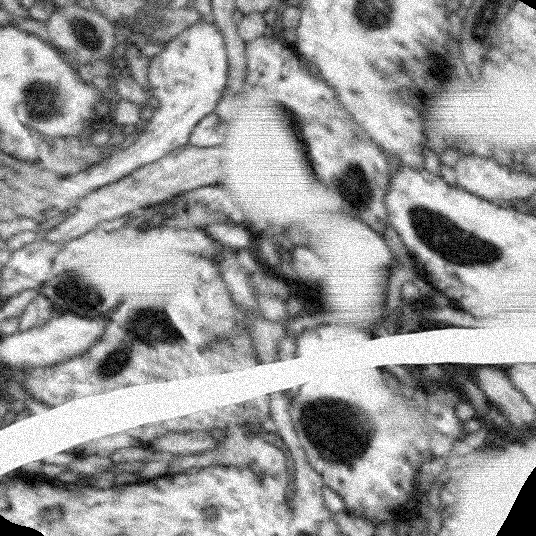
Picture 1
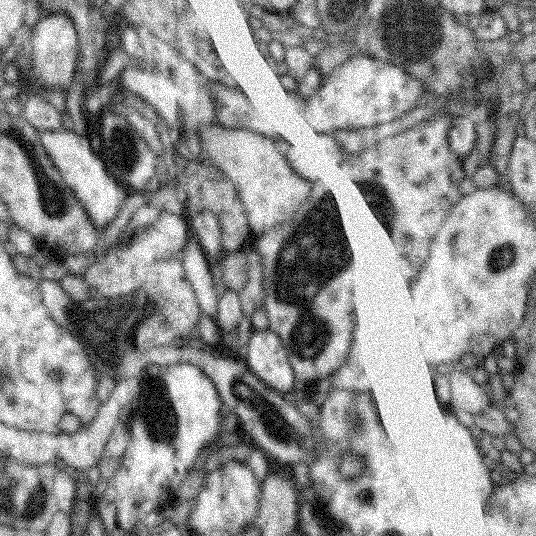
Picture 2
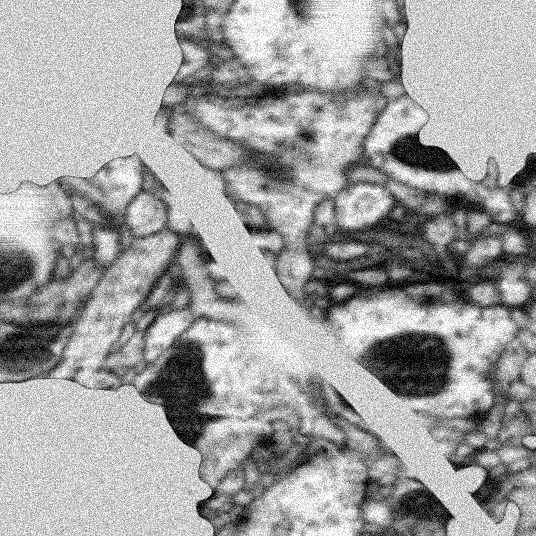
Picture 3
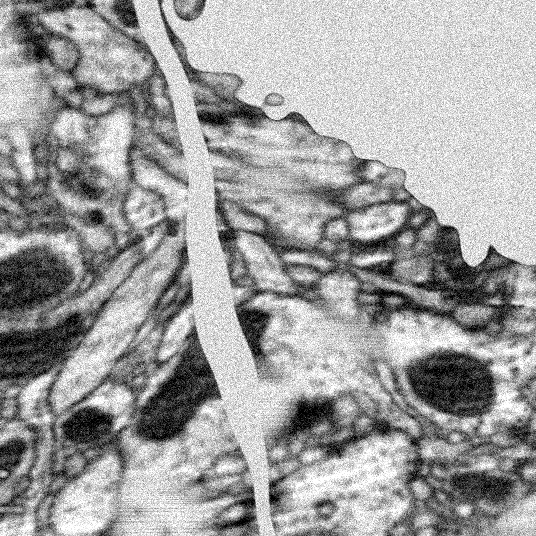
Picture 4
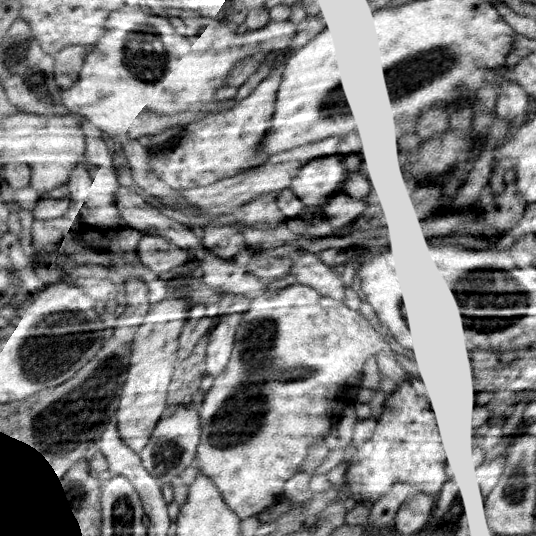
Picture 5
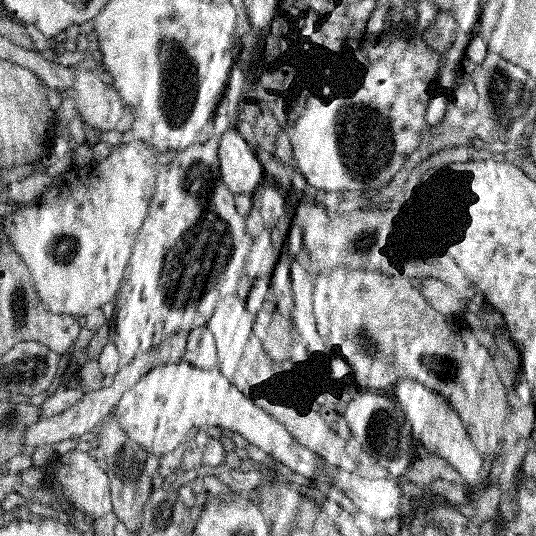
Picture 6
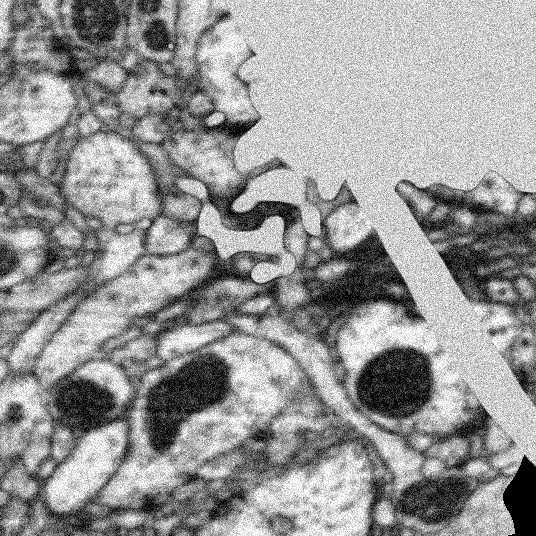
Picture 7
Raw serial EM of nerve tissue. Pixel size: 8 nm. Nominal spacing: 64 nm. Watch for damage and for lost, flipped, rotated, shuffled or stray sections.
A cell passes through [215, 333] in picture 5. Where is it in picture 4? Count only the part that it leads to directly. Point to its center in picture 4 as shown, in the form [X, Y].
[179, 326]

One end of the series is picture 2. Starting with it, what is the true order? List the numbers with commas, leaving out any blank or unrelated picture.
2, 6, 1, 7, 3, 4, 5

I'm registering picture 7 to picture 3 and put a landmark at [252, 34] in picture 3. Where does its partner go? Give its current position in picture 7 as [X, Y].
[215, 68]

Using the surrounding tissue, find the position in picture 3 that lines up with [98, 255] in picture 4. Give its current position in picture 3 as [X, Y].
[72, 247]

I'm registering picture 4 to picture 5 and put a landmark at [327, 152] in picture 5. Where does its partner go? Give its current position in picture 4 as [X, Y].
[402, 200]

